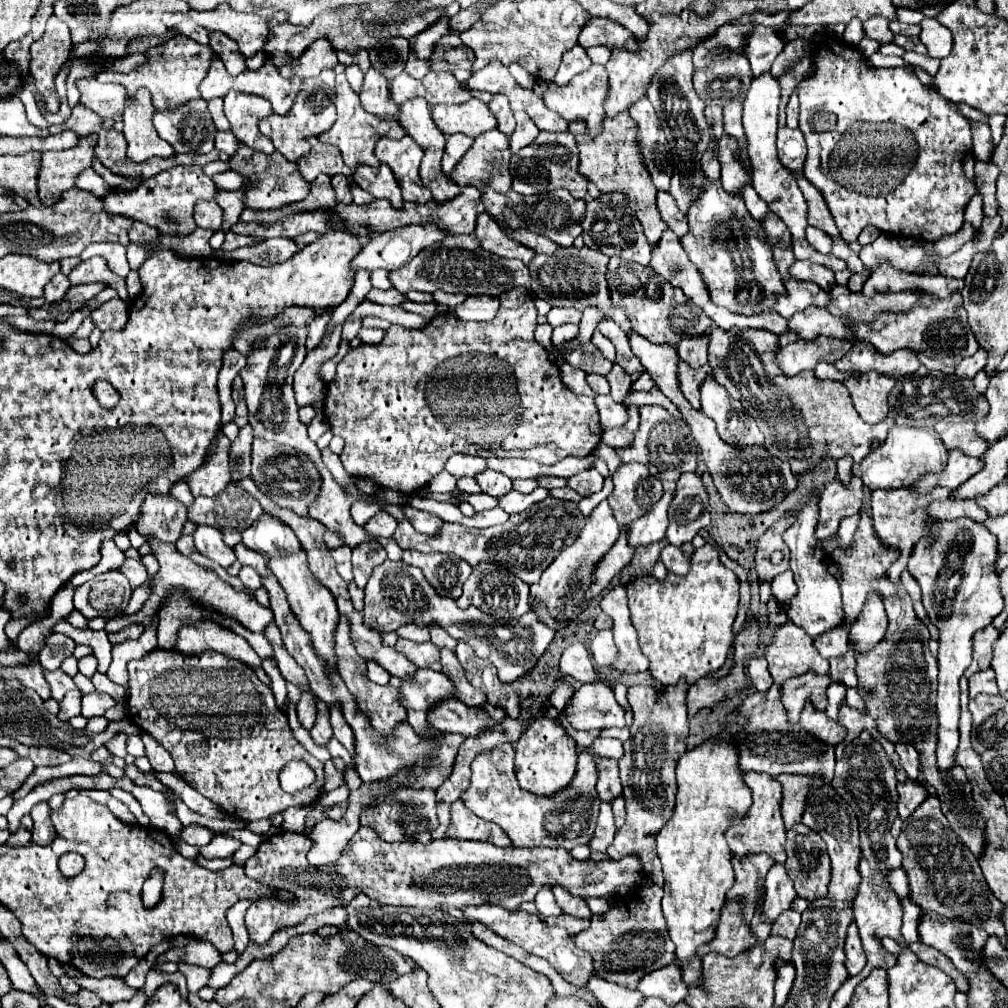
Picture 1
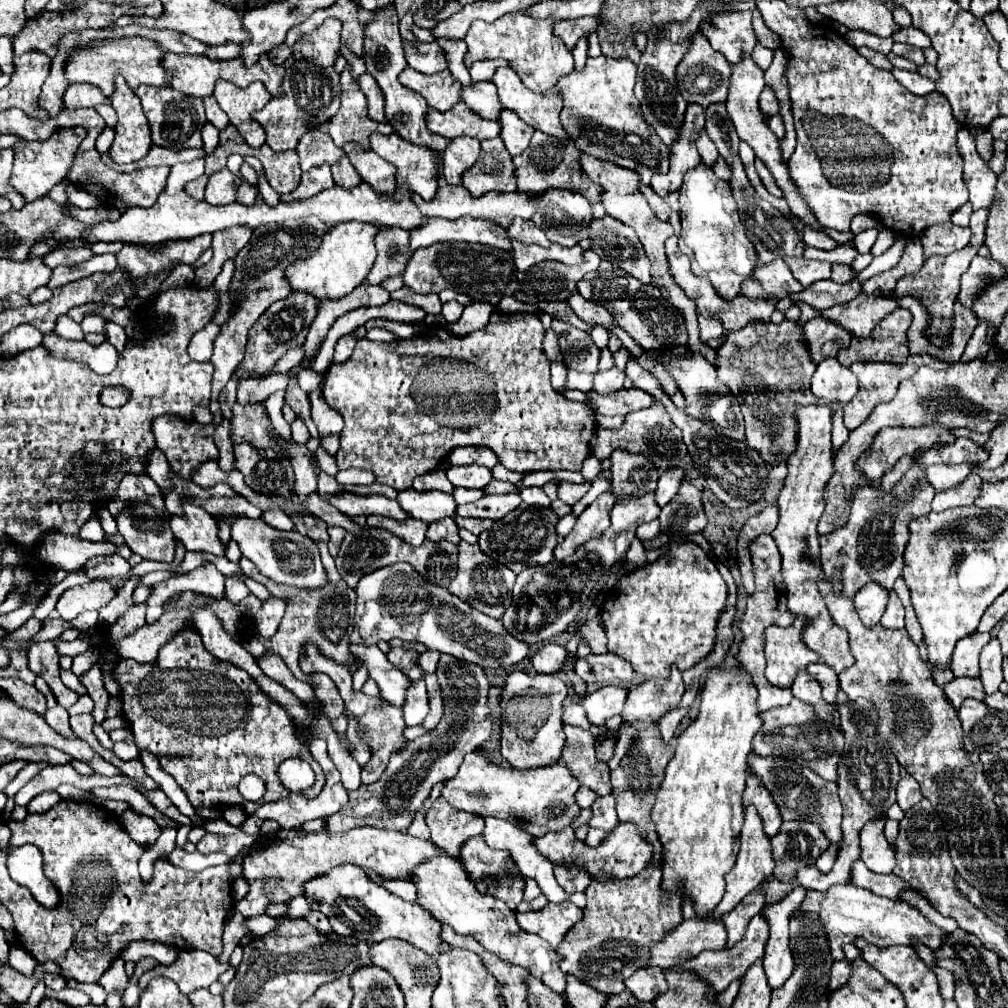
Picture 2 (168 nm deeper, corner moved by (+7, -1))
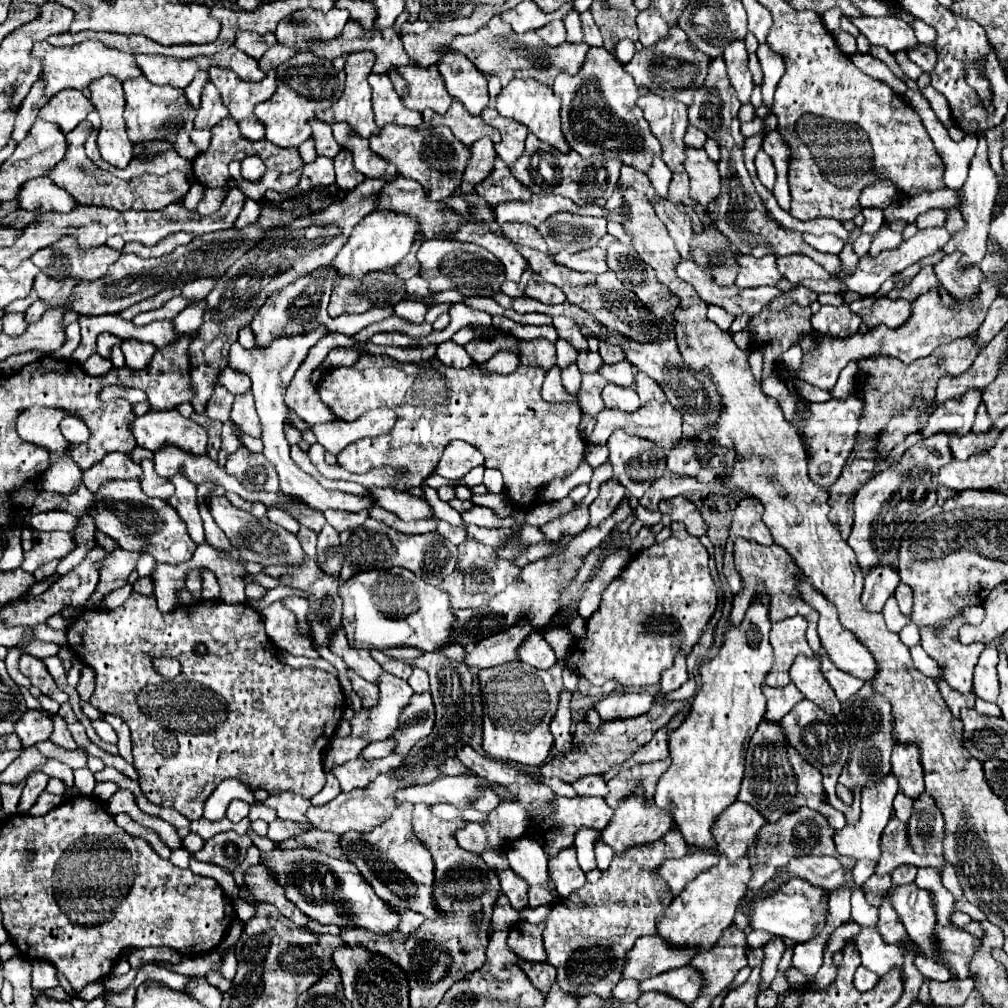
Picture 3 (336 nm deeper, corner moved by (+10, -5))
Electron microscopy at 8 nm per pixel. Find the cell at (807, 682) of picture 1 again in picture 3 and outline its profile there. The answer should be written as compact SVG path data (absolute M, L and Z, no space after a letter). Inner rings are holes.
M820 656L820 670L824 674L824 678L828 680L828 684L832 686L832 690L836 692L838 700L844 702L848 700L854 692L858 692L858 688L862 688L866 682L860 680L860 678L854 678L854 676L848 676L846 672L840 672L830 660L828 656Z

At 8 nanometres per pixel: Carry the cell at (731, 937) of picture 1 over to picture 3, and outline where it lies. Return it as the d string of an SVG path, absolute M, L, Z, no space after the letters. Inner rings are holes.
M642 936L636 940L632 952L628 952L628 964L622 978L634 978L638 982L658 976L670 968L686 966L700 950L694 946L668 944L660 936Z

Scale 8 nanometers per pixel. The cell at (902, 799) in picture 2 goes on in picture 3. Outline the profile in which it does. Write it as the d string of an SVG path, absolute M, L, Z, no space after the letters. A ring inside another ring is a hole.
M896 744L892 752L892 774L898 780L900 792L912 800L920 798L924 792L924 780L922 780L922 768L920 762L916 760L916 748L908 748L902 744Z

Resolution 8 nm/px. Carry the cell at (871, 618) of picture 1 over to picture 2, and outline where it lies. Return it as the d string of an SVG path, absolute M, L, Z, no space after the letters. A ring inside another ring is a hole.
M865 584L855 594L855 608L865 626L879 624L885 606L887 606L887 592L885 588L879 588L879 584Z

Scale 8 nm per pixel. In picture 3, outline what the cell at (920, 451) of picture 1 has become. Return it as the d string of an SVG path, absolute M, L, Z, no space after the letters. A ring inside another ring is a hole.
M968 390L964 392L958 400L946 400L942 408L938 408L930 422L928 428L924 428L924 434L936 434L936 432L948 432L948 434L958 434L964 436L970 432L976 408L980 406L980 390Z

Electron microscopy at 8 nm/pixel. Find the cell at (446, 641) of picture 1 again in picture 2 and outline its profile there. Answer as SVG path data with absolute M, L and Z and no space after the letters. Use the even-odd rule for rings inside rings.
M425 650L425 652L419 656L419 668L421 668L425 674L435 672L437 662L439 662L439 652L435 652L435 650Z

